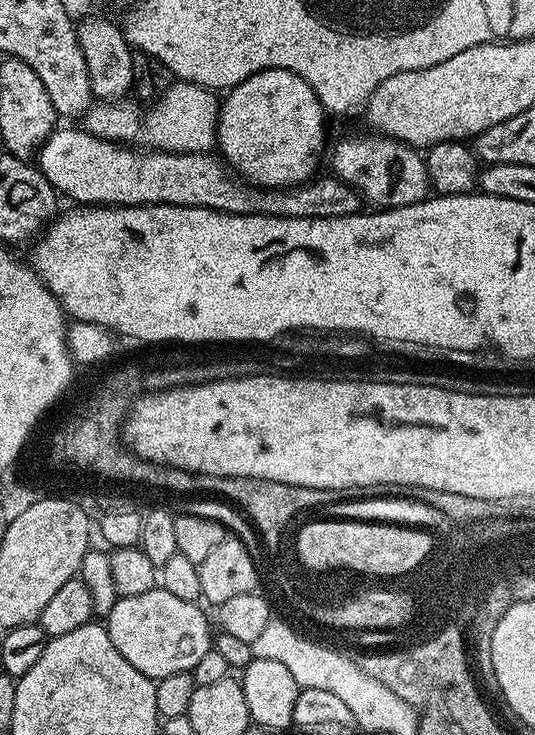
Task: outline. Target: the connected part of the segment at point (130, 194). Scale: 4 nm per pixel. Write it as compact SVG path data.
M60 126L51 132L38 153L38 167L61 197L69 196L72 202L80 206L177 204L234 214L294 218L342 218L355 216L362 208L360 193L354 191L345 180L339 180L331 174L313 178L306 184L262 188L249 184L243 176L233 172L219 155L137 150L92 136L80 126Z

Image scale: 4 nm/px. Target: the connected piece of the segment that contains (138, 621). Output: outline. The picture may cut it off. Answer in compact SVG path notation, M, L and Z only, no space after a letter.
M159 586L146 590L146 594L119 597L106 617L110 642L118 654L142 674L153 680L166 678L166 674L191 672L198 661L214 648L214 628L208 625L199 603L183 600Z

